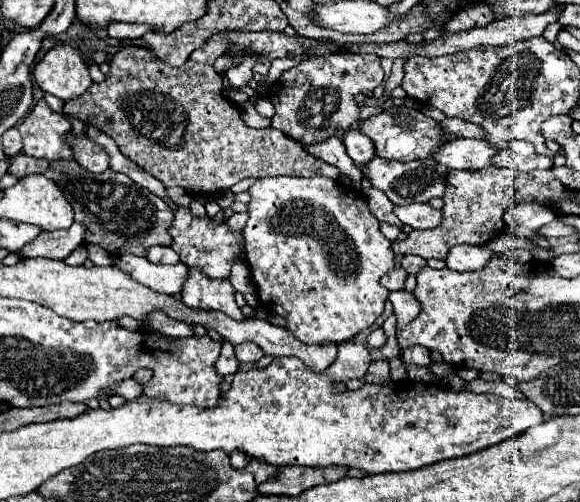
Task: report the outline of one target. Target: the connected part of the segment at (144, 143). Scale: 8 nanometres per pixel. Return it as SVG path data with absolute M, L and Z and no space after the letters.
M122 45L120 51L110 59L110 73L102 83L94 83L84 95L66 101L64 113L92 123L110 135L120 151L132 159L146 173L154 175L164 187L182 187L190 195L216 195L228 191L234 183L244 177L316 177L326 175L338 179L338 167L310 155L302 143L292 141L288 135L266 127L252 129L242 121L236 105L222 95L222 75L208 63L188 59L182 67L168 67L158 61L148 49L136 45Z

